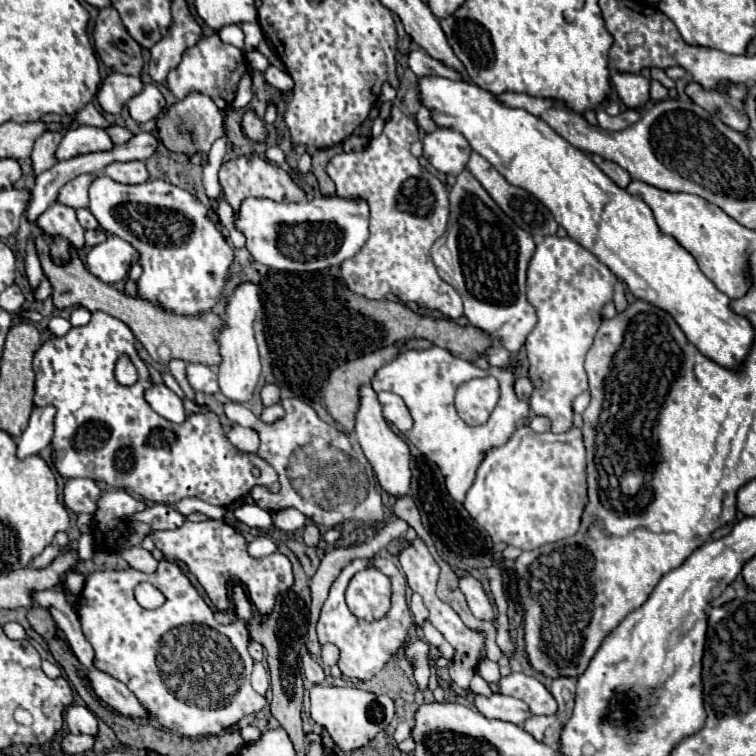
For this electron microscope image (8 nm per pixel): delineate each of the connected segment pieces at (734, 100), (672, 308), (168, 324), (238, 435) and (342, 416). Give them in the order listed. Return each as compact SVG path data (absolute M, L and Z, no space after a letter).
M691 82L685 92L695 104L701 104L707 112L713 112L721 122L729 124L729 128L745 134L749 128L749 118L743 112L743 98L745 98L745 86L729 86L729 94L721 94L719 90L705 92L697 82Z
M421 78L419 92L437 126L461 132L471 148L493 164L509 184L525 188L543 202L567 234L597 256L623 280L635 298L667 310L701 354L725 368L739 368L749 354L753 328L729 308L729 298L699 270L695 258L671 236L659 232L651 208L619 188L593 160L563 140L551 126L527 110L501 106L493 94L465 80Z
M37 236L35 240L35 248L37 248L37 256L41 262L41 268L45 272L45 276L51 282L53 288L53 304L63 310L69 306L83 306L89 312L105 312L113 318L119 318L121 322L125 322L131 332L135 334L135 338L145 346L145 350L157 358L157 348L161 344L169 346L173 352L173 358L181 358L185 362L195 362L195 364L205 364L205 366L219 366L221 356L219 356L219 348L215 342L217 330L221 328L221 318L213 312L203 312L199 316L181 316L175 312L169 312L165 308L161 308L159 304L147 300L147 298L131 298L123 292L119 292L115 286L105 284L101 280L97 280L93 274L89 274L83 266L83 262L79 260L79 256L73 252L71 260L65 264L55 264L51 258L51 238L49 236Z
M233 426L227 432L227 438L233 446L237 446L243 452L257 452L259 448L259 432L253 428L243 428L243 426Z
M387 346L387 348L381 348L381 350L375 350L373 354L369 356L361 356L349 364L343 364L341 368L335 368L331 374L329 374L329 380L323 388L323 406L327 408L327 412L331 414L331 418L339 424L339 428L345 432L345 434L351 434L353 432L353 426L355 426L355 414L357 414L357 392L359 392L359 386L361 384L367 384L371 382L371 378L375 376L375 372L389 364L389 360L393 360L395 356L399 354L399 346Z

